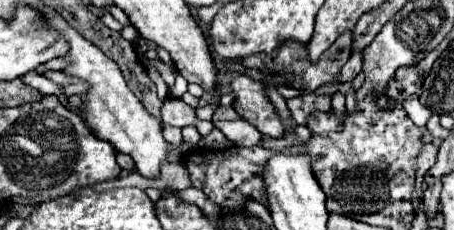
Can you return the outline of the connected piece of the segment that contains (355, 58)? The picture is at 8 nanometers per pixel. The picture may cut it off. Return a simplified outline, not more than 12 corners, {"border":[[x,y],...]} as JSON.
{"border":[[361,53],[343,65],[339,81],[351,83],[361,73]]}

